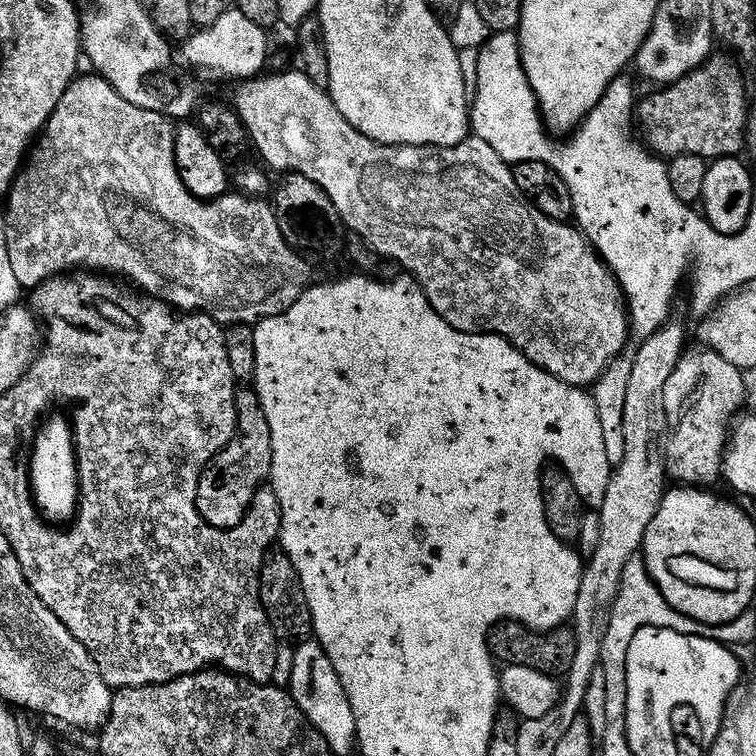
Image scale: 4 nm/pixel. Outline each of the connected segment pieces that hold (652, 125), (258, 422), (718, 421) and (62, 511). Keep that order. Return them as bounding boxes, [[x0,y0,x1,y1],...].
[[634,55,748,158],[196,387,272,528],[662,350,744,486],[28,416,78,522]]

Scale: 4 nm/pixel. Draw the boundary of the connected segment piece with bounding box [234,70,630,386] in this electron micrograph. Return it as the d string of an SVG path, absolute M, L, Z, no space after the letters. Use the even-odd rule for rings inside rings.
M303 71L276 72L273 76L264 75L241 79L237 83L240 85L236 88L236 102L234 102L234 109L244 124L247 139L256 147L257 154L265 160L263 163L269 169L271 169L270 167L277 168L277 173L280 174L285 172L302 174L306 178L310 178L310 182L320 186L326 194L326 198L330 198L334 210L339 214L341 225L345 229L349 228L353 237L370 245L379 256L392 260L407 275L411 276L416 281L416 285L424 291L424 296L430 302L430 306L447 324L463 332L498 334L502 338L506 338L506 342L513 344L527 360L534 362L534 366L554 374L554 378L558 378L562 382L577 386L595 384L597 378L604 373L604 367L614 357L625 351L624 343L628 340L628 327L630 327L628 308L626 303L624 304L626 294L620 289L620 284L614 278L611 270L604 265L604 261L600 259L596 249L589 244L588 239L579 228L568 222L546 218L546 214L542 214L525 200L514 182L509 164L488 143L482 142L482 138L469 134L462 142L445 148L435 148L433 144L423 144L422 146L383 144L366 138L366 134L362 134L357 128L350 126L350 122L346 122L346 118L342 118L338 106L334 106L332 97L328 95L327 91L319 88Z

